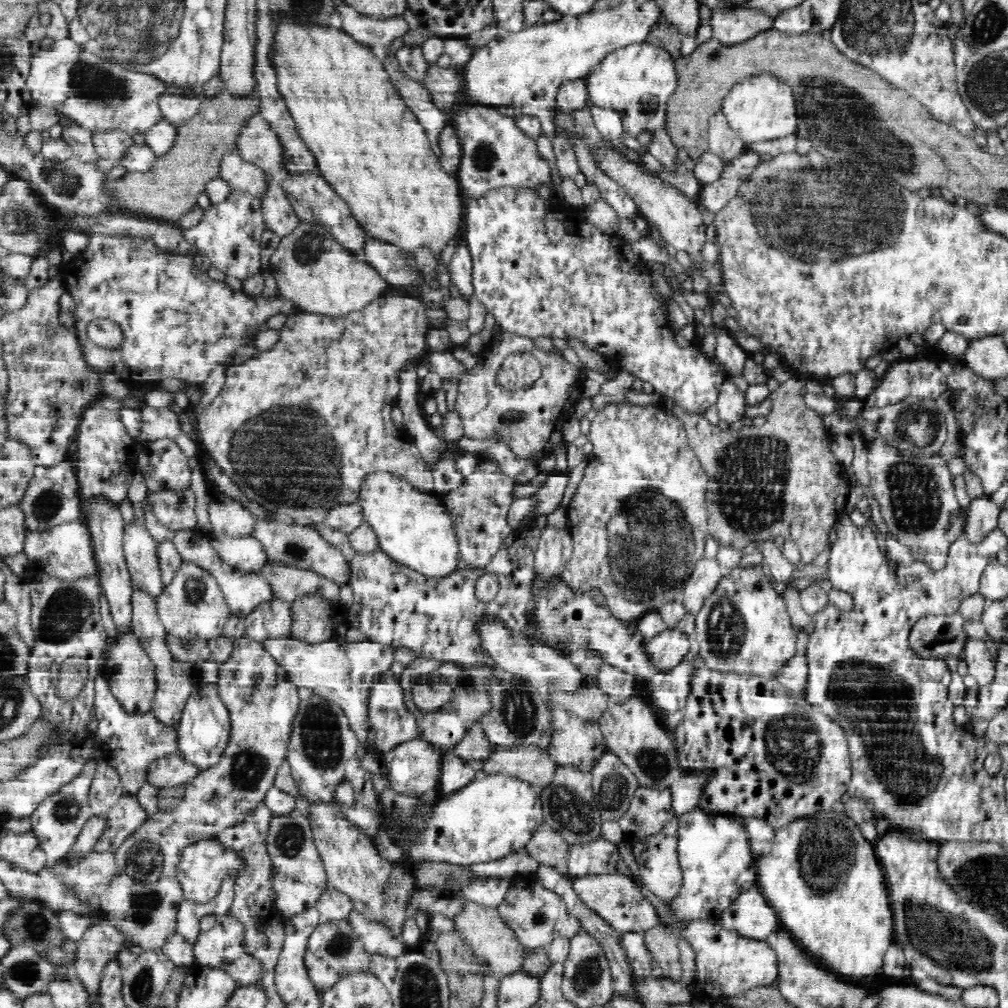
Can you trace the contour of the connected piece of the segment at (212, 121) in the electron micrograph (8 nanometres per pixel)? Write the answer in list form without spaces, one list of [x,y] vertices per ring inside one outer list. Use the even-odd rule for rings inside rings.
[[[253,88],[246,95],[228,91],[202,97],[201,107],[196,116],[177,128],[174,146],[159,157],[154,169],[145,173],[126,173],[111,186],[121,196],[119,210],[168,222],[180,221],[199,204],[200,193],[207,184],[219,176],[223,156],[237,152],[237,140],[248,121],[261,110],[260,93]]]

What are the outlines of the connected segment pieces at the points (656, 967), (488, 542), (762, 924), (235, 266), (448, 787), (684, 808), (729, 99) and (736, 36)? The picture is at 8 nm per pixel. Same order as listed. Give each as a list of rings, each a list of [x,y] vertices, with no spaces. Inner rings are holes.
[[[632,932],[620,936],[621,946],[631,973],[638,975],[638,977],[663,977],[664,969],[652,957],[644,936],[644,933],[636,934]]]
[[[484,459],[476,472],[463,482],[464,486],[460,490],[440,496],[452,521],[459,561],[466,562],[470,569],[486,567],[503,544],[502,540],[512,531],[506,516],[513,502],[510,494],[513,481],[513,477],[504,475],[494,462]]]
[[[747,889],[733,905],[728,907],[718,920],[729,930],[748,938],[766,941],[770,934],[781,930],[775,910],[766,904],[758,892],[754,898],[752,890]]]
[[[233,190],[232,194],[224,202],[211,205],[206,209],[198,226],[184,229],[184,235],[188,242],[193,242],[197,246],[197,254],[205,255],[212,261],[214,268],[221,270],[226,275],[235,276],[243,281],[263,270],[263,264],[261,263],[263,254],[261,238],[266,230],[267,227],[260,199],[254,198],[248,193]]]
[[[451,751],[444,754],[438,786],[442,796],[451,795],[462,790],[474,778],[476,778],[476,770],[469,767],[468,763],[465,763]]]
[[[683,775],[669,786],[671,790],[671,809],[676,816],[698,808],[702,798],[704,782],[706,782],[706,777]]]
[[[764,73],[744,80],[730,90],[722,100],[721,113],[730,128],[747,144],[768,142],[796,133],[796,119],[799,116],[794,107],[793,92],[771,74]]]
[[[718,8],[711,12],[713,37],[724,44],[736,44],[773,28],[773,19],[756,9]]]

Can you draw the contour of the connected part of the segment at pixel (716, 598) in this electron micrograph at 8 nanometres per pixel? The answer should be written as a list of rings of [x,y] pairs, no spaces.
[[[753,568],[736,569],[731,572],[729,577],[723,578],[717,586],[717,589],[712,593],[712,596],[706,599],[702,610],[695,618],[695,624],[697,625],[696,630],[699,654],[704,658],[705,665],[712,671],[720,671],[724,674],[736,674],[738,677],[764,678],[764,680],[778,681],[780,672],[782,672],[789,665],[789,662],[798,655],[797,642],[799,635],[792,626],[791,616],[789,615],[785,599],[776,593],[771,587],[768,579],[766,579],[765,574],[760,570],[753,570]]]

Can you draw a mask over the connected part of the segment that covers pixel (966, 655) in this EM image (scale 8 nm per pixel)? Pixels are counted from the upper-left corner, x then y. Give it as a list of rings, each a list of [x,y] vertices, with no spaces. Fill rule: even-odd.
[[[967,637],[960,657],[968,665],[967,674],[972,676],[979,686],[992,682],[995,675],[995,662],[984,638]]]

